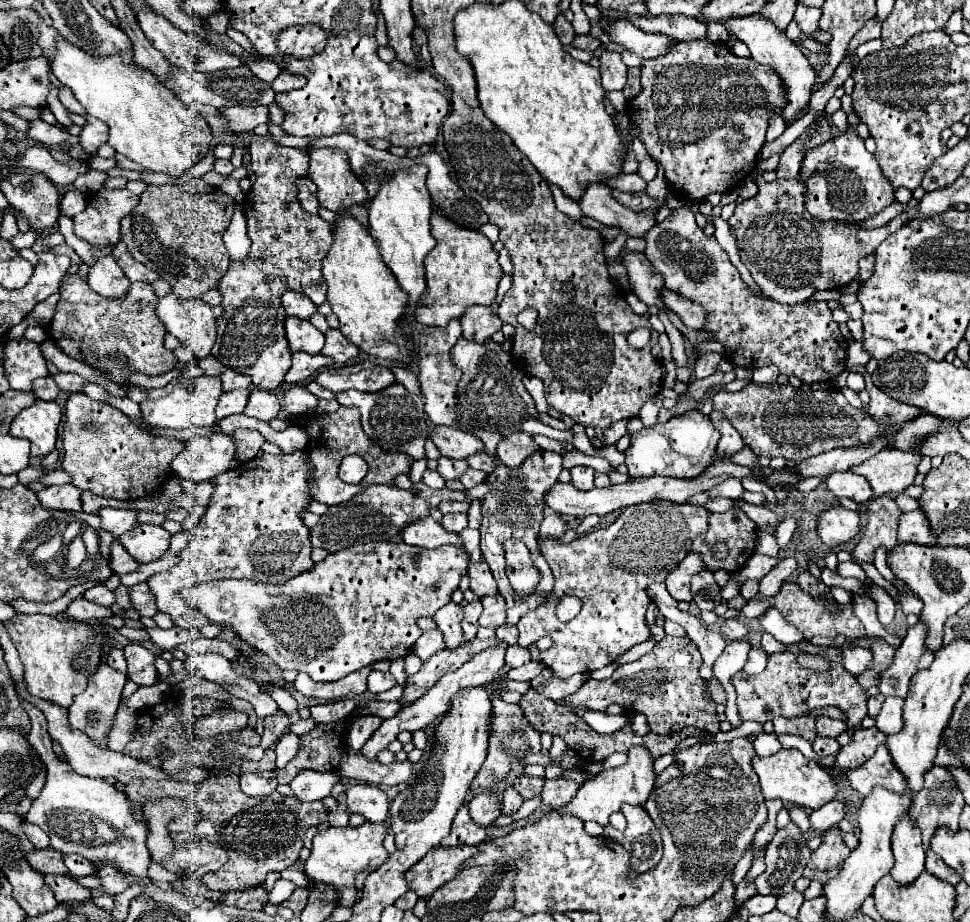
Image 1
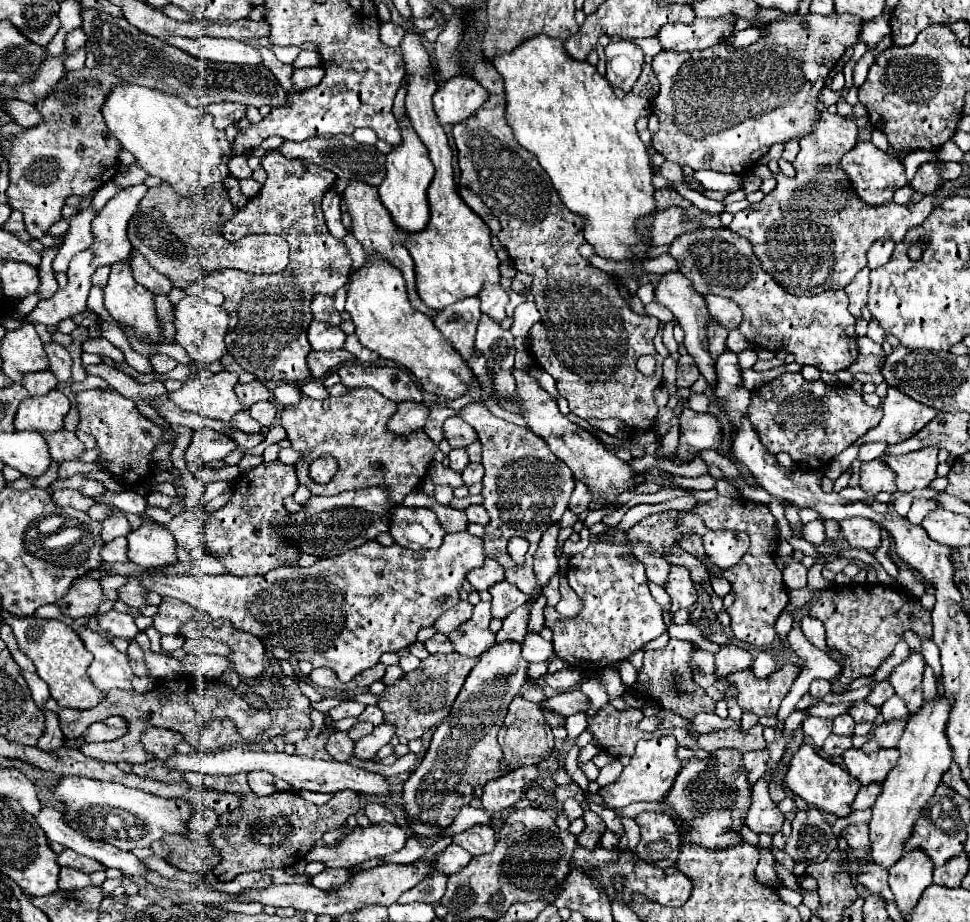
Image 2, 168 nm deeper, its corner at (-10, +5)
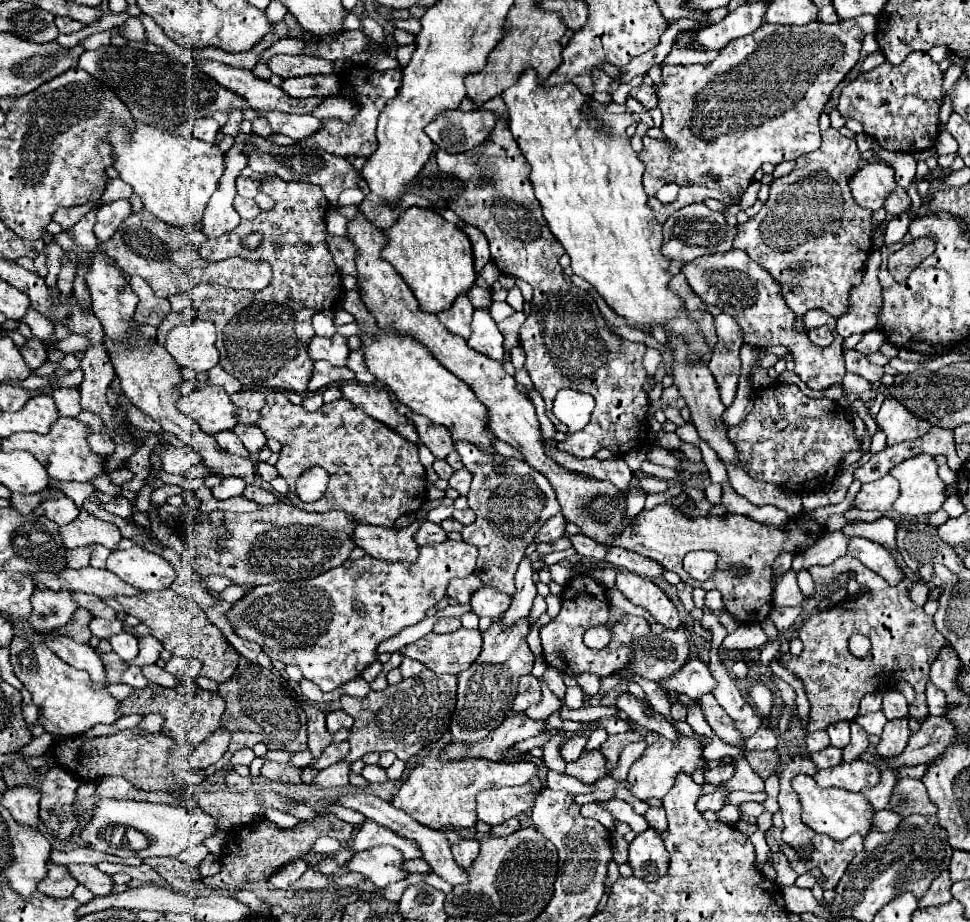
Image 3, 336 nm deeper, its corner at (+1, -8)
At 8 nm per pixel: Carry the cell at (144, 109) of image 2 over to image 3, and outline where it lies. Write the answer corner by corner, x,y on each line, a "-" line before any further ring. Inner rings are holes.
137,121
135,133
129,133
119,123
111,123
109,139
115,149
115,169
119,171
119,177
133,187
133,193
139,195
145,209
151,211
157,219
165,221
173,227
193,227
201,221
203,211
207,209
209,197
219,187
219,179
223,175
223,151
215,143
203,143
197,139
185,139
179,135
173,135
169,131
149,127
141,121

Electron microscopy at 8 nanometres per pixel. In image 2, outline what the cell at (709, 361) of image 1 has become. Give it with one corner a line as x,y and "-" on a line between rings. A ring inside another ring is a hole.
710,320
710,324
708,324
708,350
714,360
726,350
726,336
728,336
728,330
722,328
720,324
716,324
714,320

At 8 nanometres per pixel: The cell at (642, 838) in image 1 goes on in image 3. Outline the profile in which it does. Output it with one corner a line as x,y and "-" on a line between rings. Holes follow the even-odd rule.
653,829
637,835
629,845
629,865
639,879
655,881
667,873
669,855
663,839

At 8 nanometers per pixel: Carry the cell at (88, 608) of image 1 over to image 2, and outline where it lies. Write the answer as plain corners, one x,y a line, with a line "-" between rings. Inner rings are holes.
108,610
108,612
104,612
104,616
98,616
98,624
108,634
118,636
118,638
126,638
126,640
132,640
134,634
138,632
134,618
130,614
122,614
116,610

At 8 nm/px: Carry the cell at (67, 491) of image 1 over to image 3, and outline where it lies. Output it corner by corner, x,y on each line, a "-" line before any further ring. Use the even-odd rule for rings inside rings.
63,495
63,497
59,497
59,499
43,501
41,505
35,507
33,513
51,519
51,521
55,521
57,525
67,525
67,523
71,523
71,521
77,517
79,509
75,507
75,503
73,503
69,497

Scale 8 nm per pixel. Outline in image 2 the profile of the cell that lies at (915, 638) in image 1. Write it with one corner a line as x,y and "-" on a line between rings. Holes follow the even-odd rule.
910,652
910,656
890,674
888,682
894,686
896,694
906,702
908,710
914,714
920,710
924,696
922,696
922,674
926,662
920,652

